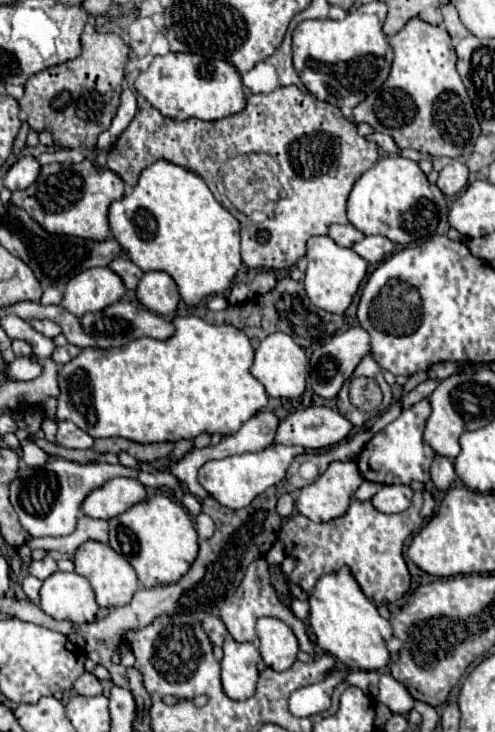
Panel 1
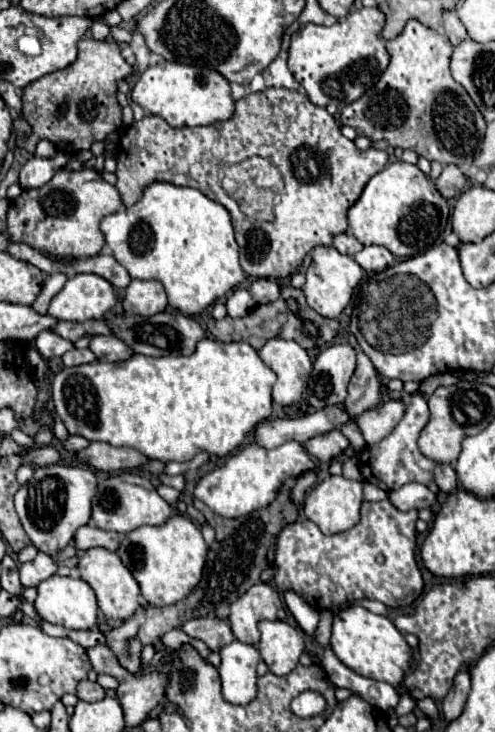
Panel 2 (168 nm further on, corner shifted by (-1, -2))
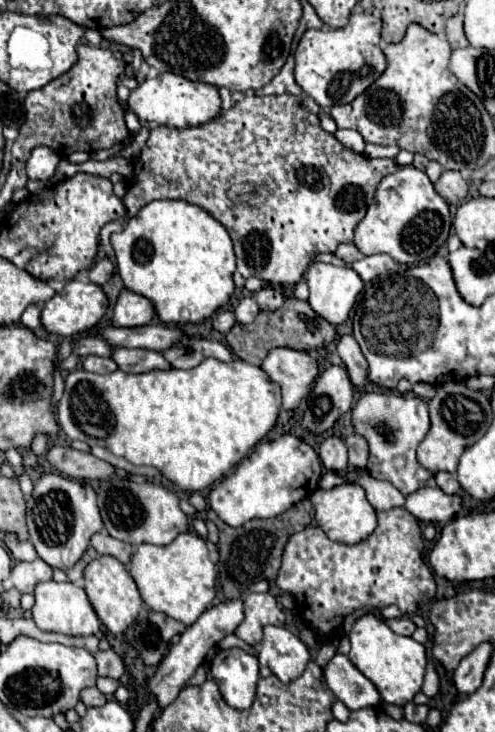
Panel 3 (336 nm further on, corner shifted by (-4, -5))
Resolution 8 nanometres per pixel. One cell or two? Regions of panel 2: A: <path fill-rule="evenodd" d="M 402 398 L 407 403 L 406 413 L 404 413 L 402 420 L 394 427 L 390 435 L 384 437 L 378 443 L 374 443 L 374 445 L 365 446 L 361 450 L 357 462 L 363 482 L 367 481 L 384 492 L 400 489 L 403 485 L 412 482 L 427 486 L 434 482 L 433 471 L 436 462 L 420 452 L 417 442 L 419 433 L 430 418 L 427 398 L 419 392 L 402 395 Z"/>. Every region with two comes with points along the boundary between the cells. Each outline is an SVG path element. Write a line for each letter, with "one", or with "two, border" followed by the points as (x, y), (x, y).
A: one

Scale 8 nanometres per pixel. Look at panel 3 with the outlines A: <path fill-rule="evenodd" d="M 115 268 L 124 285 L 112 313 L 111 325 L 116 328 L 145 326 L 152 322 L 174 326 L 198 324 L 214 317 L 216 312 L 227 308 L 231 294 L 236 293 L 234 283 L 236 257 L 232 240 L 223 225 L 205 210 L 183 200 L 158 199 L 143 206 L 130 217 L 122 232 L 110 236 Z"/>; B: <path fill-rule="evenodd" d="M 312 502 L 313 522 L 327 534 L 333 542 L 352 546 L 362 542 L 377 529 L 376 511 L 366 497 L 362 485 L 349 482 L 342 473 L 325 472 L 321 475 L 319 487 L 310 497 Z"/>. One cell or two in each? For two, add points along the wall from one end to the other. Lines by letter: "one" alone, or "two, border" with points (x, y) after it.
A: two, border (124, 289), (126, 288), (139, 295), (144, 295), (152, 304), (155, 319)
B: two, border (348, 482), (340, 483), (328, 489), (319, 487)

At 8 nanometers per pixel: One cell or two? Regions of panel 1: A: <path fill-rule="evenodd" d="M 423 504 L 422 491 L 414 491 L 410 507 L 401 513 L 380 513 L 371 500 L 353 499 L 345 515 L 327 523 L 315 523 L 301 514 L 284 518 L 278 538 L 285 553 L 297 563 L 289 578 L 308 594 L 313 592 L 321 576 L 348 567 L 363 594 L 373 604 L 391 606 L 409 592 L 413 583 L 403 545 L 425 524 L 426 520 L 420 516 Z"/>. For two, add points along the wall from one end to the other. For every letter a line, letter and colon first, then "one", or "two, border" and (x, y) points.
A: one

